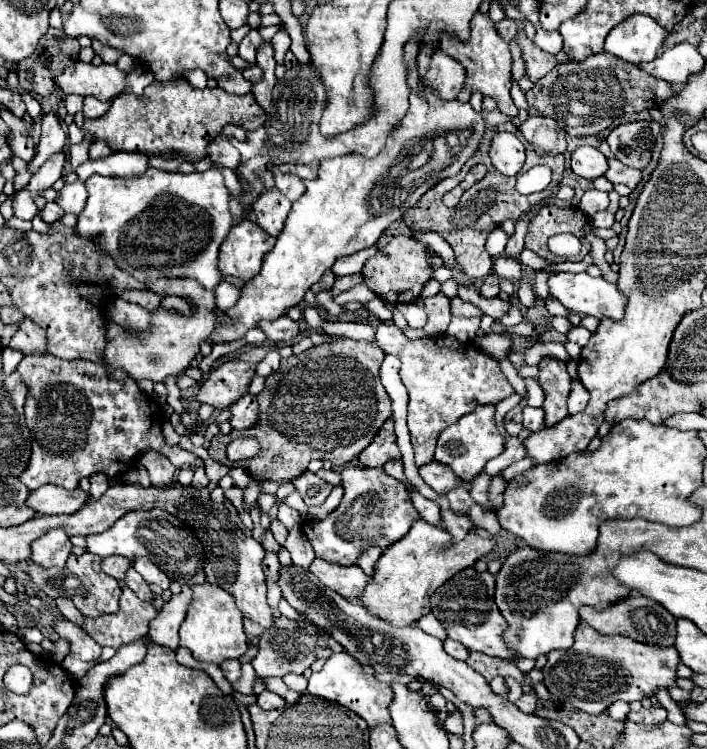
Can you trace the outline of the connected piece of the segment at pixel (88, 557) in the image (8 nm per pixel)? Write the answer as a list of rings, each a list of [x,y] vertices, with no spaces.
[[[84,553],[80,557],[76,555],[70,555],[68,563],[58,569],[58,567],[52,567],[48,571],[40,571],[40,567],[36,567],[36,563],[30,563],[28,565],[28,575],[32,577],[32,581],[50,597],[50,599],[58,599],[58,597],[66,597],[70,599],[78,611],[84,615],[84,617],[90,617],[90,619],[96,619],[100,617],[102,613],[116,613],[118,611],[118,599],[120,599],[120,585],[114,577],[106,575],[100,567],[102,559],[92,555],[92,553]]]

